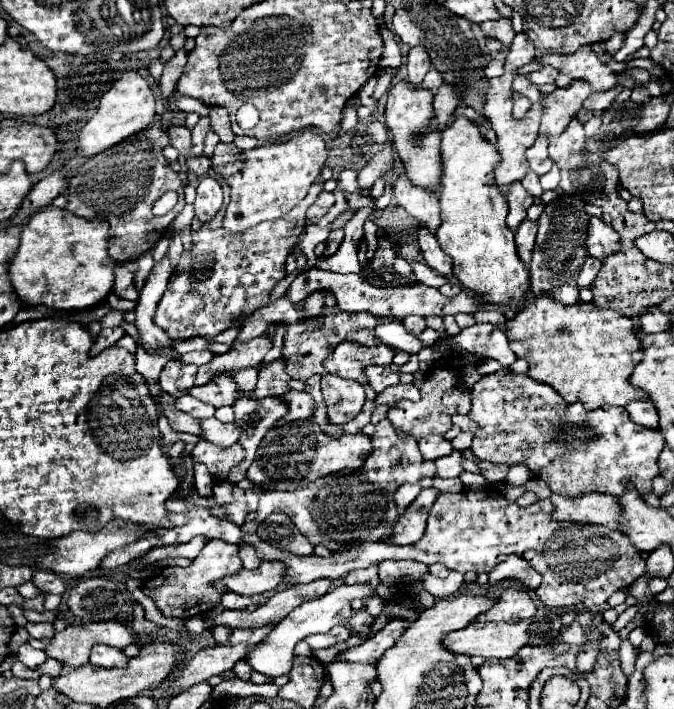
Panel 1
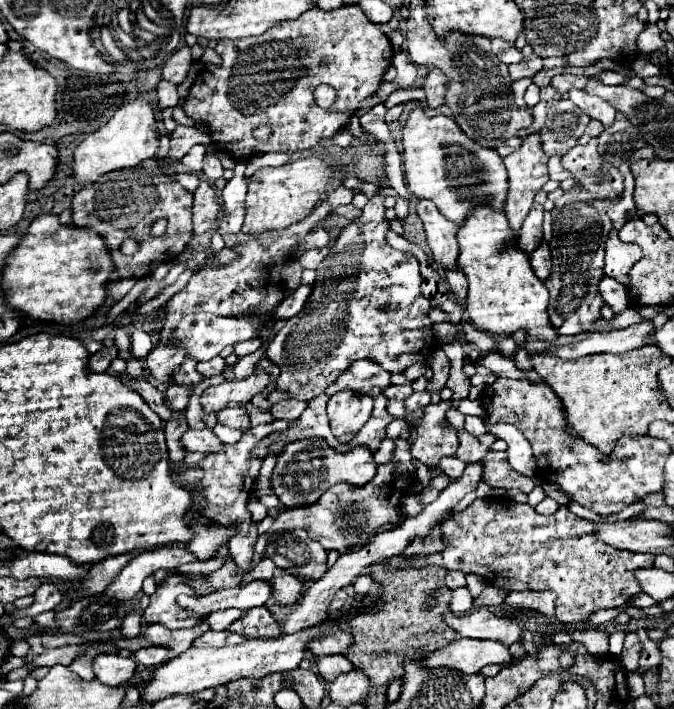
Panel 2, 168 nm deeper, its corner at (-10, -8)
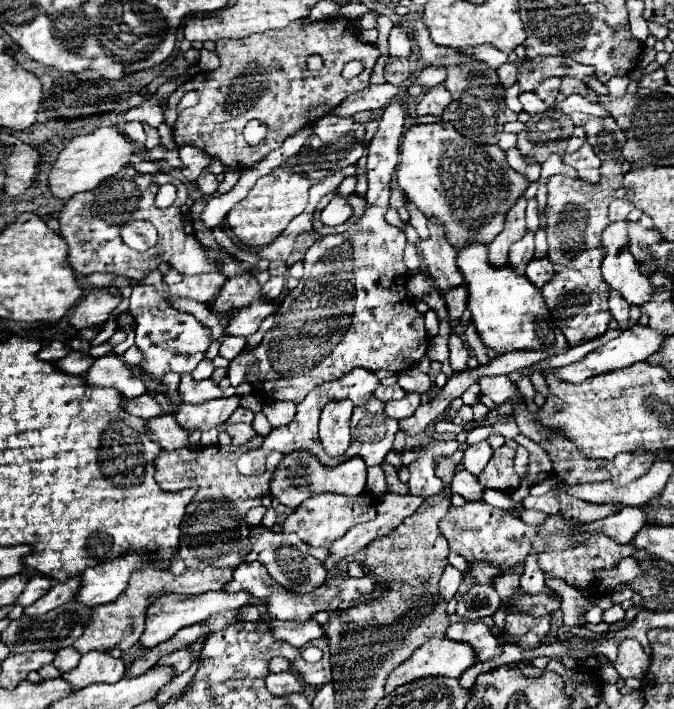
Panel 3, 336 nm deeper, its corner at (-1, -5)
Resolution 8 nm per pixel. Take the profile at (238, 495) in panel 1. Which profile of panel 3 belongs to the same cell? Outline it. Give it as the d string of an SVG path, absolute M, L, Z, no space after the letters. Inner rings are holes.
M153 565L141 567L131 575L127 589L119 595L117 601L113 601L109 605L95 607L93 619L89 621L89 627L85 627L83 635L77 639L77 643L73 643L73 647L79 653L89 653L95 649L111 651L113 647L119 647L121 651L125 651L139 641L139 637L144 631L149 595L157 595L157 593L199 595L205 591L221 591L231 581L231 575L233 575L231 567L209 567L209 573L205 573L205 569L203 571L187 569L183 575L171 575L165 569L159 569Z

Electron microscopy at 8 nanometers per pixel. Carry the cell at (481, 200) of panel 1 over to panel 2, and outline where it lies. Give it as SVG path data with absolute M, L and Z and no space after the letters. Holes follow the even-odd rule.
M478 206L464 226L458 230L460 256L458 268L470 282L466 310L478 330L502 336L524 330L526 338L554 342L558 332L548 320L548 290L542 280L534 276L528 254L516 246L502 250L504 240L510 238L510 226L504 212L494 212L490 206Z

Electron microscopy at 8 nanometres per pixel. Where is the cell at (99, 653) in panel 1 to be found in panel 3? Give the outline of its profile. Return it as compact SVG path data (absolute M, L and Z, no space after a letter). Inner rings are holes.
M89 651L73 671L63 675L63 679L75 689L83 689L91 683L117 683L123 675L125 665L121 659L115 659L105 651Z

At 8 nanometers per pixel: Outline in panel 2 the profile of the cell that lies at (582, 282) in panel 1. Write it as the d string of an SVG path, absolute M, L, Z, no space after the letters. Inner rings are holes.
M608 276L602 278L598 290L600 290L600 296L604 298L604 302L606 302L616 314L624 312L624 310L630 306L630 296L628 296L628 292L626 292L626 286L622 286L620 282L616 282L614 278L608 278Z

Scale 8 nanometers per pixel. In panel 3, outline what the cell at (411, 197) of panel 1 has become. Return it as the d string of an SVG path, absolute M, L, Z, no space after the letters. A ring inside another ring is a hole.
M429 217L429 237L419 240L416 244L416 251L419 257L423 257L423 263L429 269L429 275L433 277L433 283L439 291L447 291L451 287L457 287L463 283L461 273L455 265L457 249L445 239L445 229L435 217Z

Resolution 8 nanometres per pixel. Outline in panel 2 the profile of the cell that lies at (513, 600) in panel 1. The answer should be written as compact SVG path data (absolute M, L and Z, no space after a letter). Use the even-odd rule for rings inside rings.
M486 608L474 610L472 614L464 616L456 616L450 612L446 614L446 624L464 638L496 640L504 646L510 646L512 642L518 642L522 638L522 626L516 618L500 618Z

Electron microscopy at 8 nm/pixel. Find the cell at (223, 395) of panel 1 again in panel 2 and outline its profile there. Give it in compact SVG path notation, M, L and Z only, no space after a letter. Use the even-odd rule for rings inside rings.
M224 408L216 414L216 420L218 424L226 424L230 428L236 428L236 430L250 430L250 420L248 420L248 414L244 408Z

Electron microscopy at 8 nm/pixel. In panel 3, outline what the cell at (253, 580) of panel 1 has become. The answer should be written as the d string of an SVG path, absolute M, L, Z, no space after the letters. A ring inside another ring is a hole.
M209 591L209 593L201 593L201 595L177 595L177 593L167 593L163 597L157 599L157 603L153 603L147 609L147 623L145 623L145 631L139 639L139 643L147 649L171 639L181 627L205 621L209 615L221 613L221 611L233 611L239 609L243 605L247 605L251 599L249 591L239 591L239 593L227 593L227 591Z

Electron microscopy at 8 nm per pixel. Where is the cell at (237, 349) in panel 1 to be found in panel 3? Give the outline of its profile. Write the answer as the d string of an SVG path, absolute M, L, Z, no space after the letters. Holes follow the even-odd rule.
M233 395L227 399L211 399L205 403L181 403L175 419L181 427L193 431L193 429L201 429L207 431L211 427L217 427L221 423L225 423L229 419L229 415L239 407L241 397Z

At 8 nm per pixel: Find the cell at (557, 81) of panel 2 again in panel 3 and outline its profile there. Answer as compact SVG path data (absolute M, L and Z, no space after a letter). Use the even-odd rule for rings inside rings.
M563 77L559 91L561 91L563 95L573 95L573 93L583 95L583 97L593 95L593 91L591 91L583 81L579 81L579 79L575 79L575 77Z

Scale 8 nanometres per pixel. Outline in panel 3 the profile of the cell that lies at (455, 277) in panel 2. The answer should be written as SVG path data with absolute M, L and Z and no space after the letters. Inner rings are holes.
M465 285L449 289L443 297L445 297L447 309L449 309L449 319L459 319L463 315L463 311L467 309L467 289L465 289Z

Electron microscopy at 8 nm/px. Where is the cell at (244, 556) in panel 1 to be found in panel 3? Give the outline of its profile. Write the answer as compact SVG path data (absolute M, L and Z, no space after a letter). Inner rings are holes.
M253 561L253 563L241 563L241 565L235 569L231 583L225 585L225 591L229 591L229 593L249 591L253 597L265 599L265 601L267 601L267 609L269 609L269 613L271 613L273 619L303 619L303 621L305 621L305 619L309 619L313 613L325 611L325 609L329 607L329 601L335 597L337 587L335 587L335 585L321 585L321 587L317 587L315 591L305 593L305 595L293 593L293 591L281 587L273 577L269 577L267 571L265 571L265 567L263 567L261 563Z

